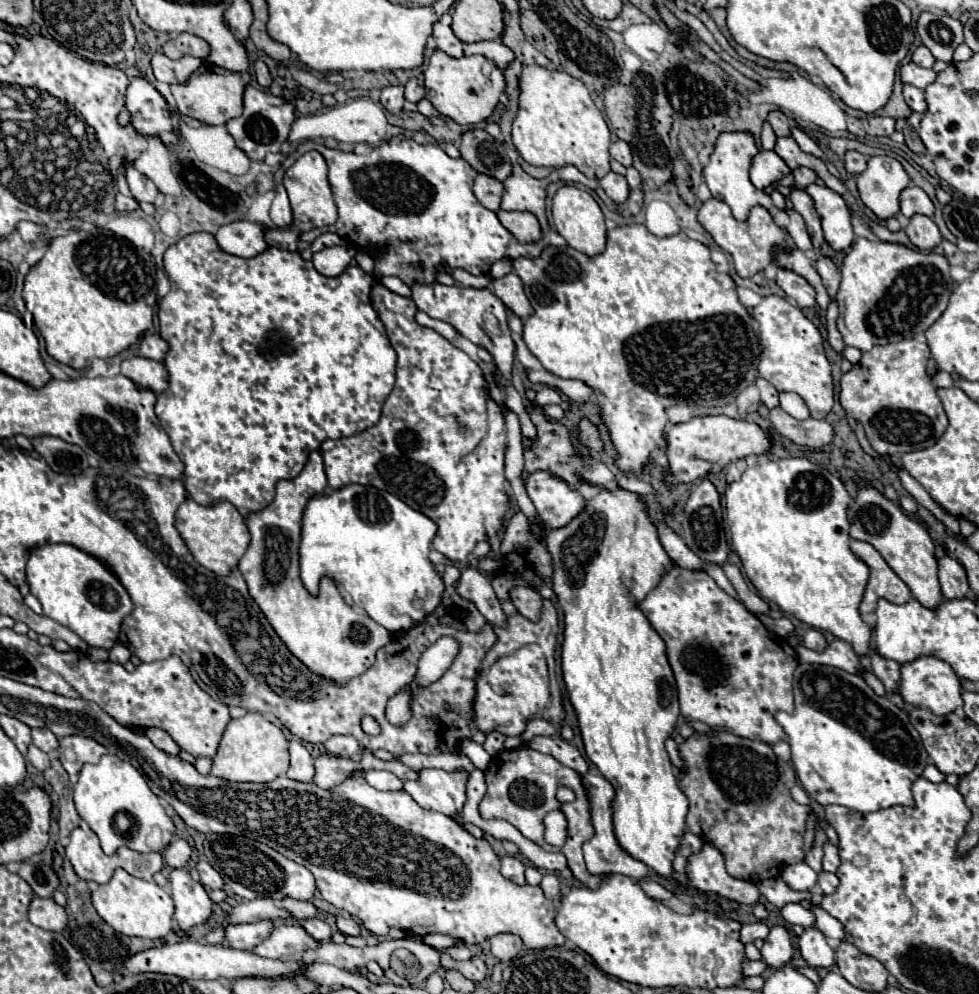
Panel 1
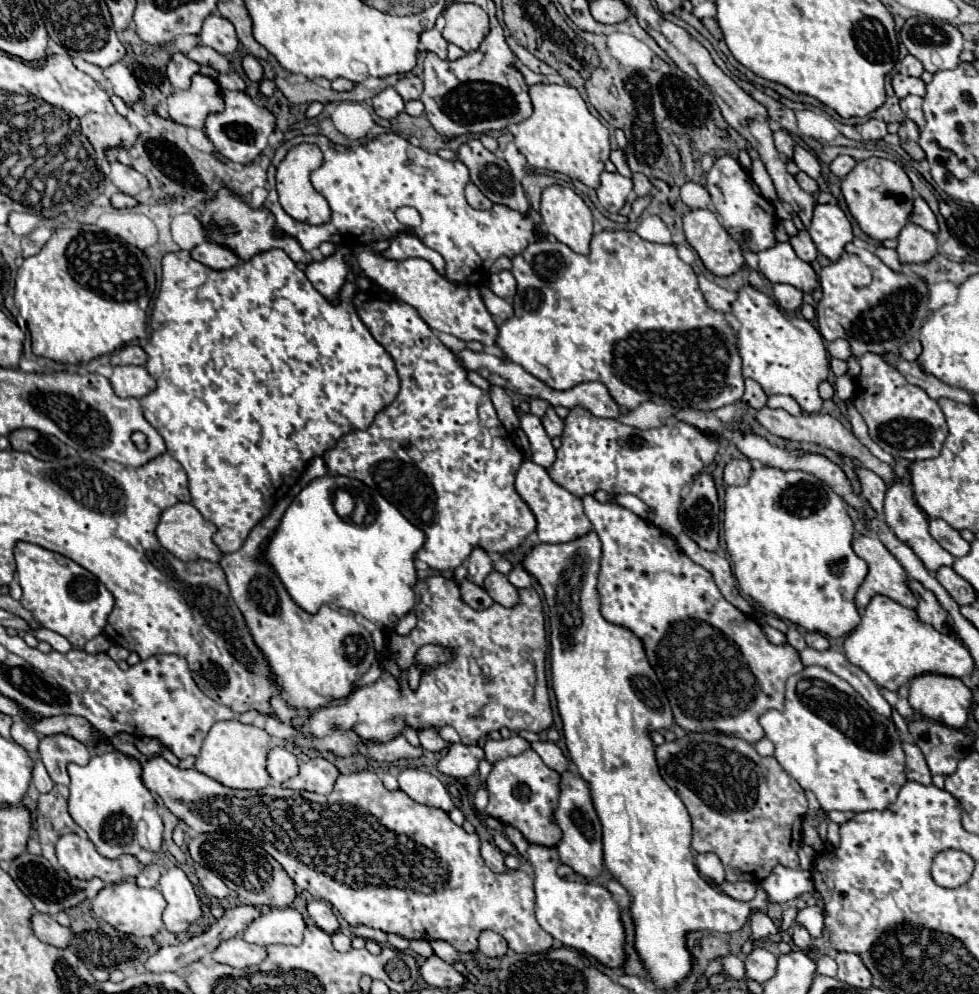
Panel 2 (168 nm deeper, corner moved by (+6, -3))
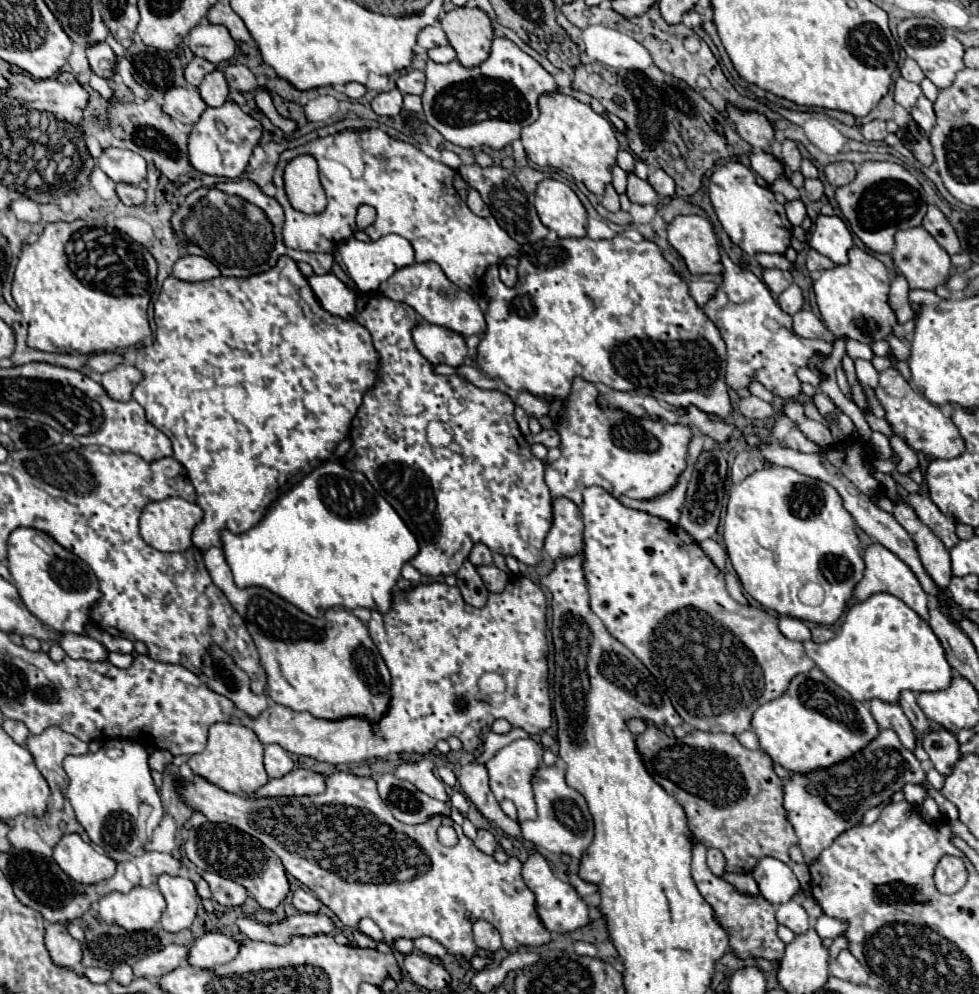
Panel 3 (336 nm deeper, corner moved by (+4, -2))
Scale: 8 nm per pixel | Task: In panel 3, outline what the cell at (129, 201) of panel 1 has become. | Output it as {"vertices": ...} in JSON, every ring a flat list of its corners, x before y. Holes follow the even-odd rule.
{"vertices":[[118,183,116,193,126,205,142,205,146,201,146,191,140,185,130,185,130,183]]}

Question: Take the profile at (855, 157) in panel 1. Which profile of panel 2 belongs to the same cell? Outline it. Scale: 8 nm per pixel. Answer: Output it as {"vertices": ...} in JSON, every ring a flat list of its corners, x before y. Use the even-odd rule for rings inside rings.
{"vertices":[[838,156,838,158,830,164,830,170,832,170,838,178,844,178,854,166,856,166,856,160,854,160,854,158,850,158,850,156]]}

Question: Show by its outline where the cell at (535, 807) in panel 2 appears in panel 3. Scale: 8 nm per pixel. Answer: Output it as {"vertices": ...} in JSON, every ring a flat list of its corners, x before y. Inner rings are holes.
{"vertices":[[522,739,506,745,486,763,486,771,490,775,490,789,498,803,504,799,510,799,518,809,518,821,522,819,534,819,536,815,536,803,534,793,530,791,530,775,534,773,534,767,542,763,542,747,534,739]]}

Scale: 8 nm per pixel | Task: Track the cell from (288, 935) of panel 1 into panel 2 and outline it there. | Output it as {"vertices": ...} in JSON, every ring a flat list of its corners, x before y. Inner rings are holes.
{"vertices":[[234,936,232,940,224,940,216,952,214,958,222,964,234,966,234,968,246,968,246,966,256,966,268,956,264,946,248,944,242,940,242,936]]}

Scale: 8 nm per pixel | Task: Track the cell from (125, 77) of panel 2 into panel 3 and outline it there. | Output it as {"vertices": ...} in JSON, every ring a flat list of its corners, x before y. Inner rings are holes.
{"vertices":[[106,41,94,43,94,45,86,45,86,57,90,61,90,67,96,75,108,79,116,67,116,55,114,51,108,47]]}

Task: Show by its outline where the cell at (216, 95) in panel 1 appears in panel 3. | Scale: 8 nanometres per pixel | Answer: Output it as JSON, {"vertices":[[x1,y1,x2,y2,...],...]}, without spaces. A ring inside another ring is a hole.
{"vertices":[[172,87,164,95,162,109,172,119,194,125,206,109,206,103,200,99,198,91,192,91,188,87]]}

